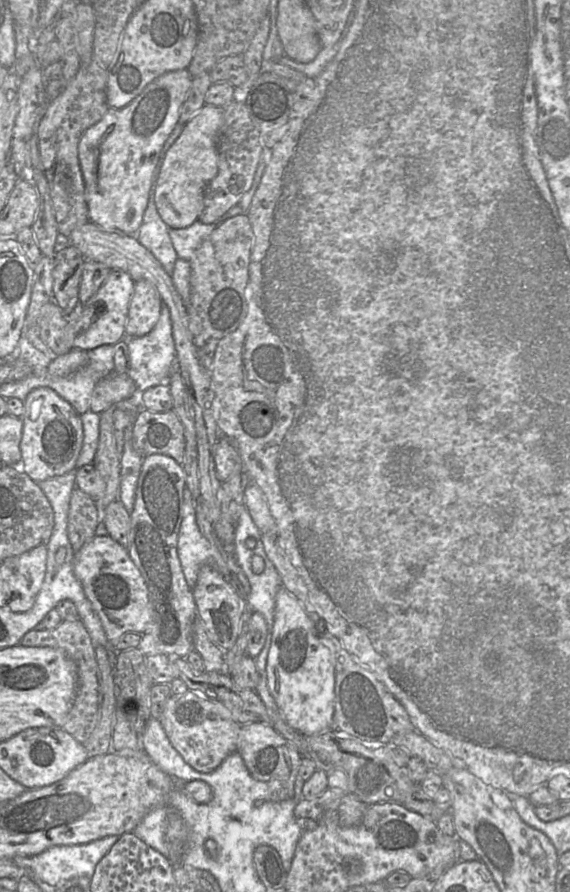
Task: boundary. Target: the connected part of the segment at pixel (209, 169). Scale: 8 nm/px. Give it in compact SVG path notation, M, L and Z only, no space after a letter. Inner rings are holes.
M204 105L191 119L169 148L157 180L154 201L157 211L169 228L187 228L199 219L204 191L218 172L217 141L224 126L223 107Z

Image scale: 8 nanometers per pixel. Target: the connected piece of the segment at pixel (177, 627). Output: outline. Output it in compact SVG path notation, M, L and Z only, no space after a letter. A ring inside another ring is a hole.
M153 454L143 460L133 510L130 512L131 525L128 535L128 553L143 576L153 604L154 619L151 627L142 634L139 649L145 656L164 654L170 658L186 658L194 649L193 625L198 619L193 589L188 585L178 555L178 538L184 518L184 492L186 473L183 466L173 458Z

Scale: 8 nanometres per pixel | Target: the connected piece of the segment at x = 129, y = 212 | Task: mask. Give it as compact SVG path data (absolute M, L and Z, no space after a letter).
M187 69L163 74L148 84L130 104L121 109L110 108L99 122L88 128L83 133L78 144L78 159L85 184L85 200L88 206L89 222L94 223L108 232L122 233L125 235L135 235L137 233L142 224L143 215L148 205L155 167L159 160L165 141L178 123L180 108L187 97L191 87L192 78L193 77L190 75Z

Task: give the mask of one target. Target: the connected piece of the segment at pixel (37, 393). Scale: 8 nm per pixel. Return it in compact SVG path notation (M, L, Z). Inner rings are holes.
M48 387L32 390L23 403L23 430L20 441L22 458L12 467L26 473L35 482L64 475L74 469L83 445L81 415L69 402Z

